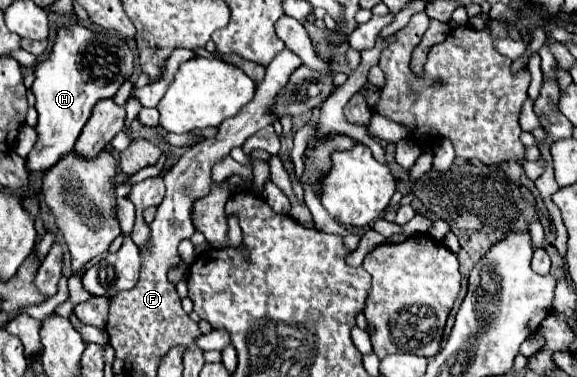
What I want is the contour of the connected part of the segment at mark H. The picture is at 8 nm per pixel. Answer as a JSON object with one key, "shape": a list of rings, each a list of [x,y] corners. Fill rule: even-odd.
{"shape":[[[71,24],[67,28],[57,30],[53,50],[43,62],[39,62],[35,66],[35,82],[31,86],[31,92],[35,94],[35,110],[39,114],[39,124],[37,124],[39,140],[33,146],[31,154],[27,156],[27,170],[29,172],[47,170],[53,164],[57,164],[67,152],[73,150],[73,144],[79,138],[85,122],[89,120],[93,106],[99,100],[113,98],[117,94],[117,90],[121,88],[121,84],[131,78],[131,74],[135,70],[133,60],[135,60],[133,50],[127,46],[127,42],[123,38],[119,38],[115,34],[93,32],[81,24]]]}

